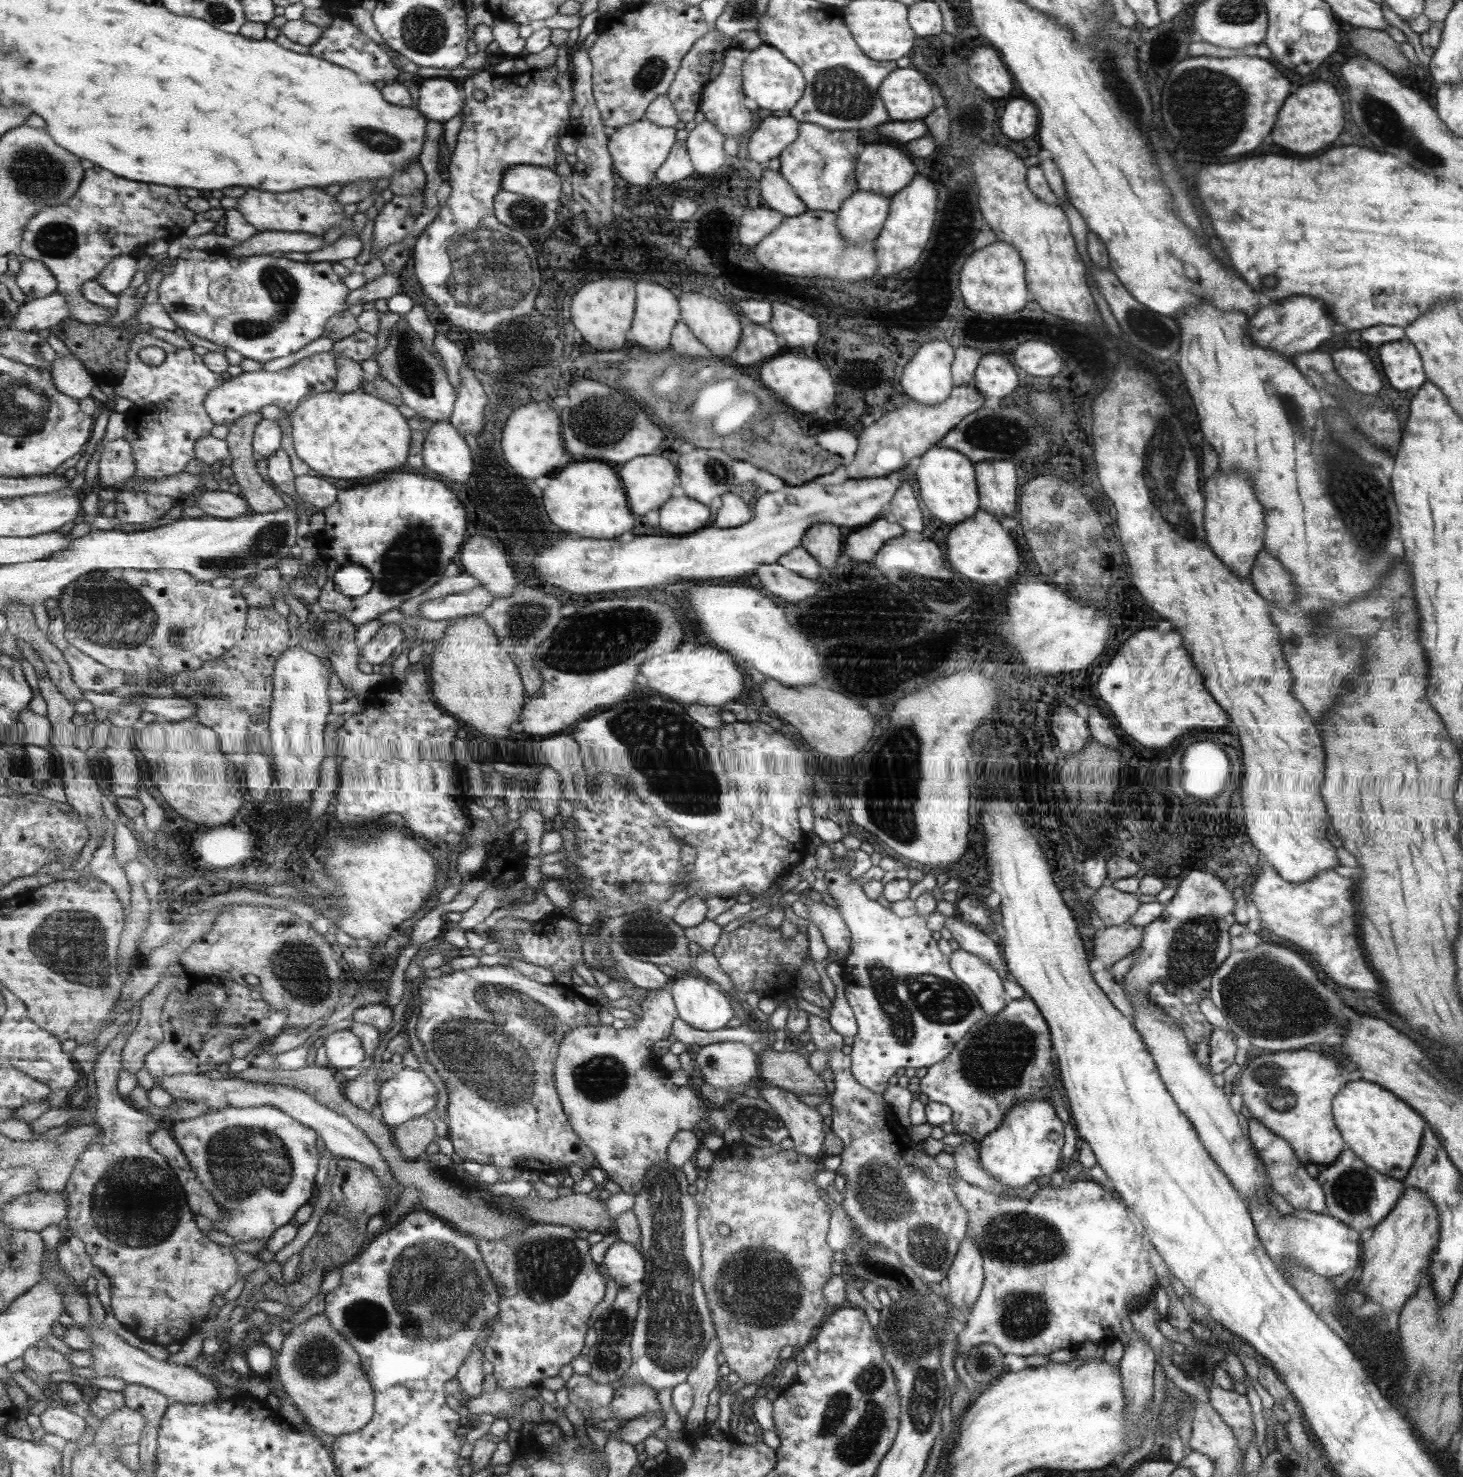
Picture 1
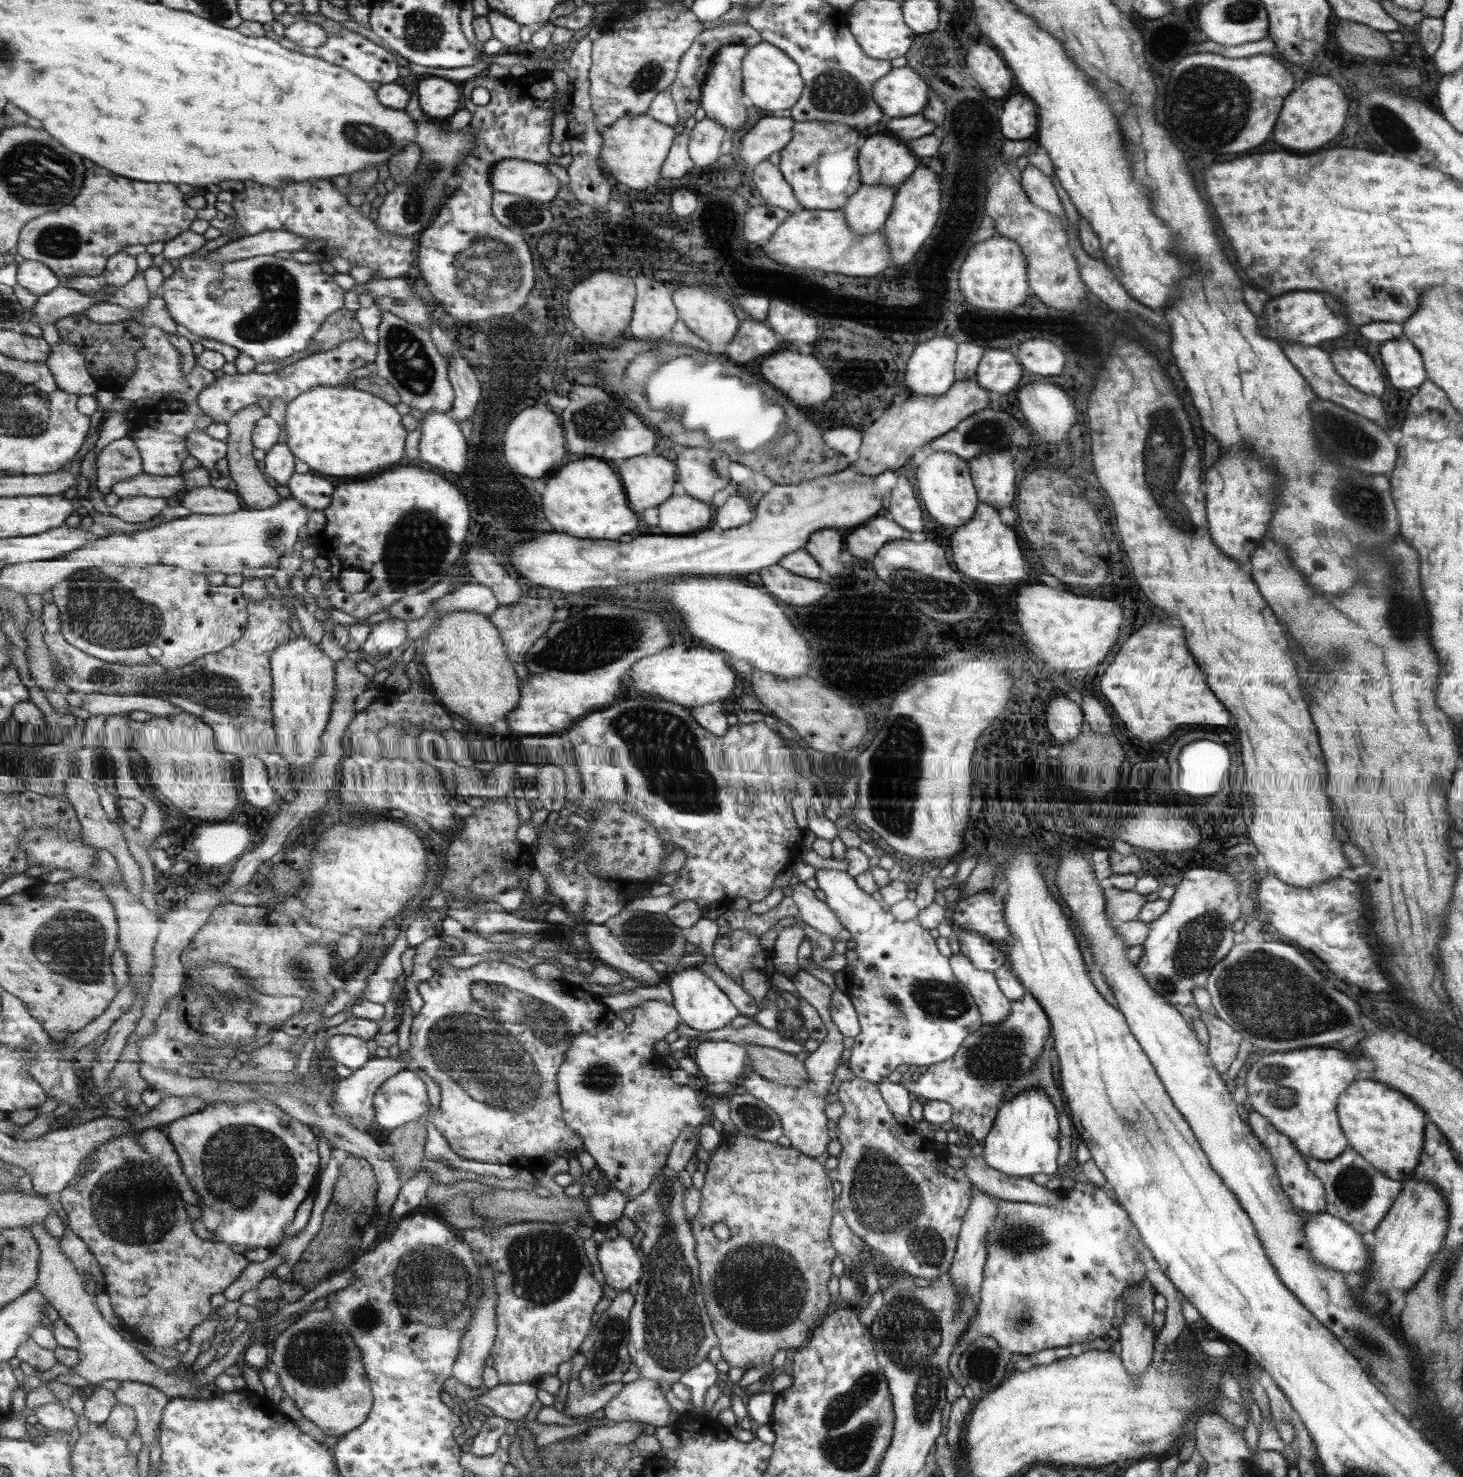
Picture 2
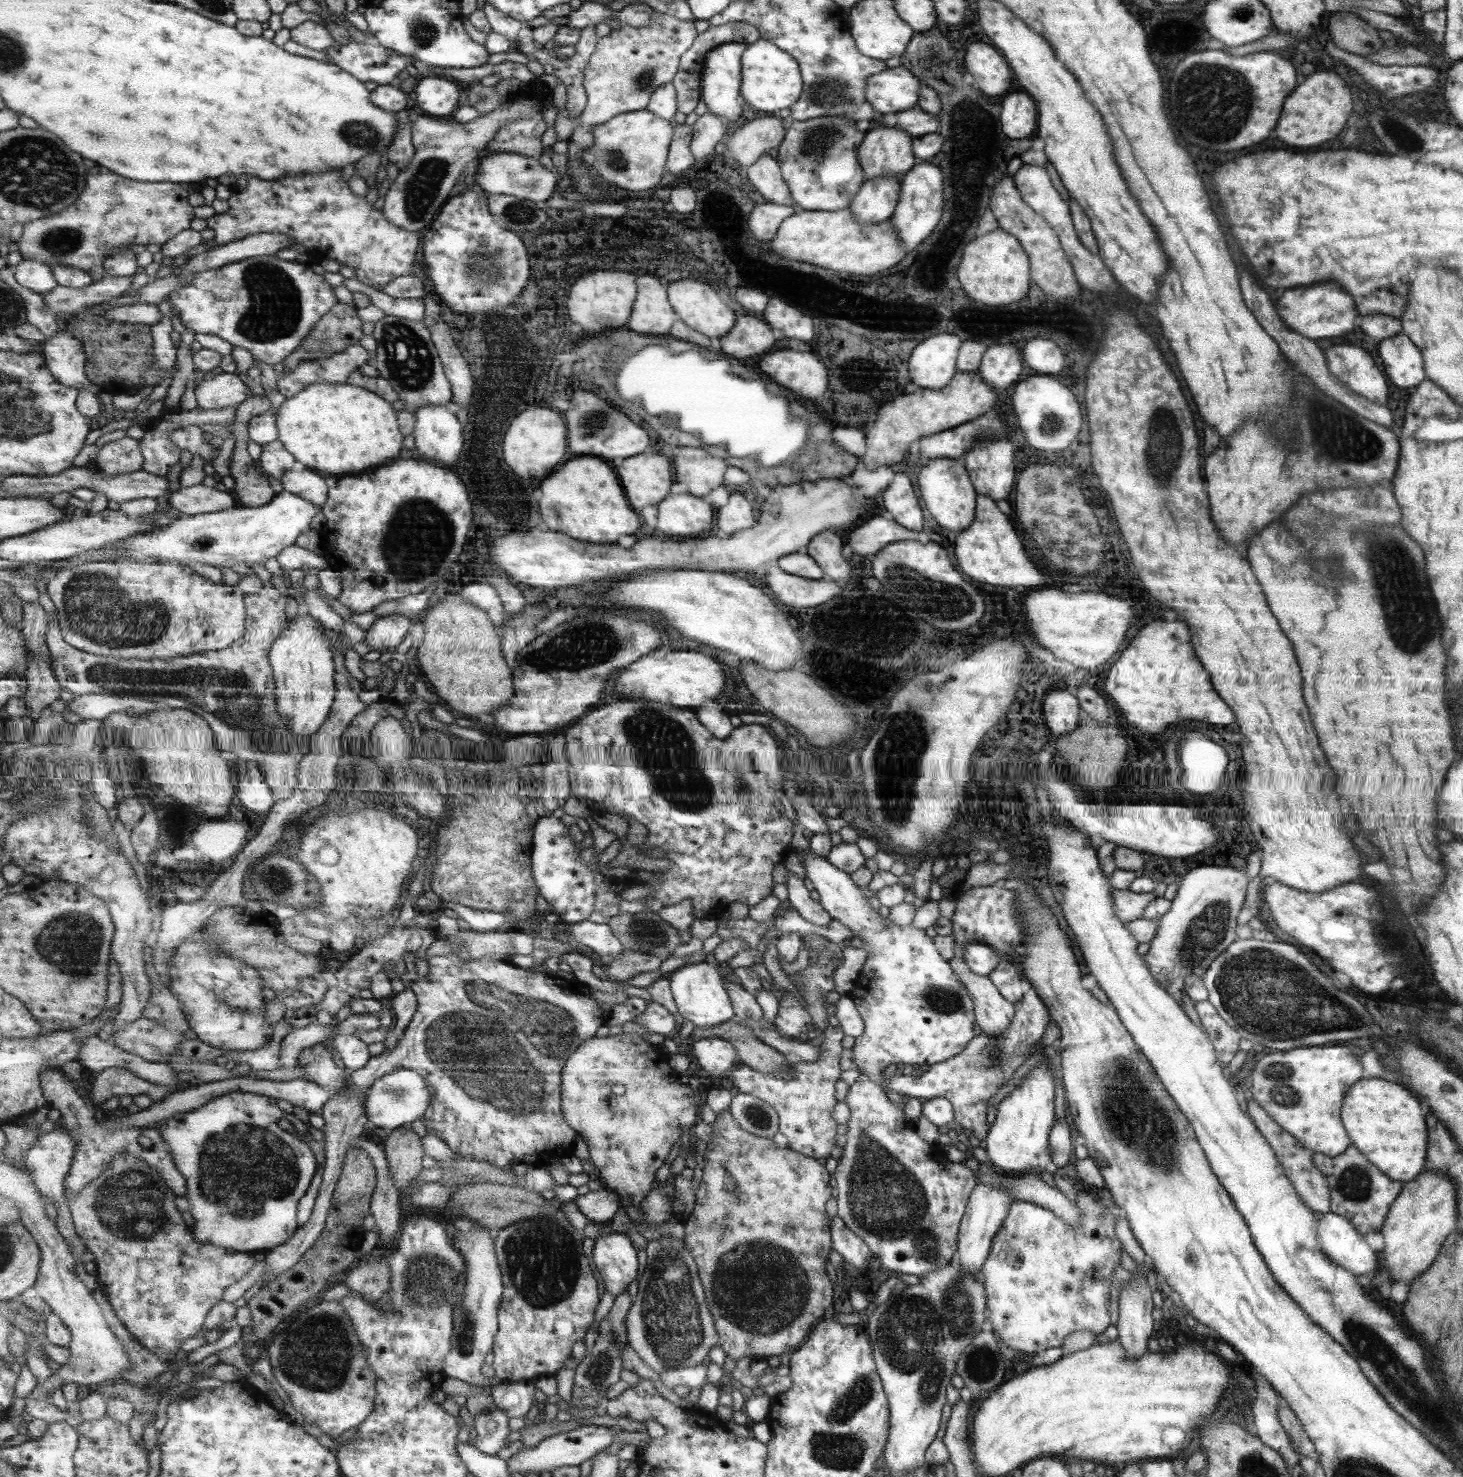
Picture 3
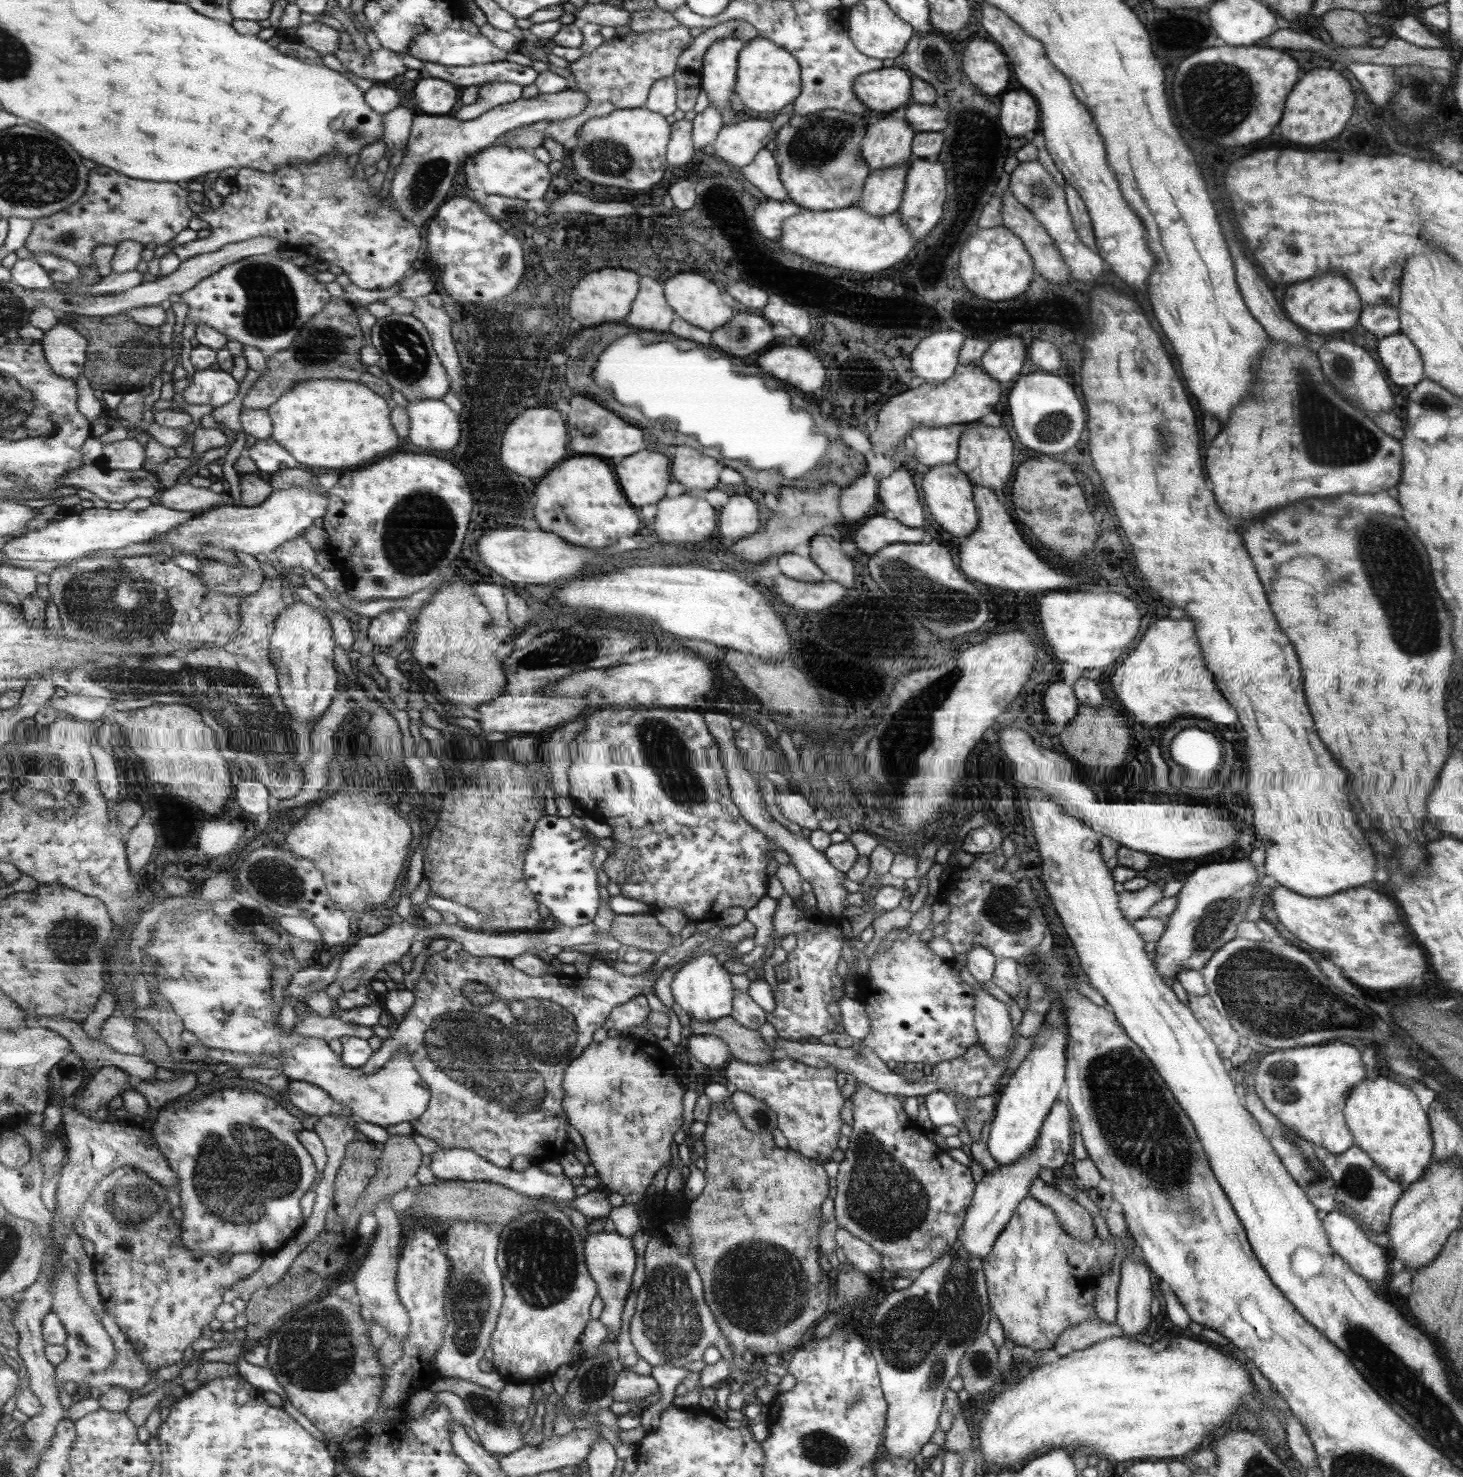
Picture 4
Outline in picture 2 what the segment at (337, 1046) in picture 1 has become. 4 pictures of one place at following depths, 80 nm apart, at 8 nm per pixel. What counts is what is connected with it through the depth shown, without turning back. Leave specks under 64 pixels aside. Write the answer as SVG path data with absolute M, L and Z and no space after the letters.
M334 1035L329 1041L328 1055L351 1071L363 1068L371 1062L371 1050L365 1039L355 1035Z

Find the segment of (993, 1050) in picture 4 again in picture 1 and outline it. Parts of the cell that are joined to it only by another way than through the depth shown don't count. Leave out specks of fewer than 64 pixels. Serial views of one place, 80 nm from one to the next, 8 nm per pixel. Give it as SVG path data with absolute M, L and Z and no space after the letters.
M960 948L948 957L951 970L970 989L987 1016L1001 1013L1006 1008L1004 986L1001 986L998 971L989 962Z

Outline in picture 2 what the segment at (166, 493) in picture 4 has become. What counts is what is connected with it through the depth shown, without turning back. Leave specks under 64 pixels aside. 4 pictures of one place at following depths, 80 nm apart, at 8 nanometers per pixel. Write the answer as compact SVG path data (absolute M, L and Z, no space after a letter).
M212 486L188 490L182 496L180 504L193 514L207 515L231 514L245 508L242 498L236 492Z

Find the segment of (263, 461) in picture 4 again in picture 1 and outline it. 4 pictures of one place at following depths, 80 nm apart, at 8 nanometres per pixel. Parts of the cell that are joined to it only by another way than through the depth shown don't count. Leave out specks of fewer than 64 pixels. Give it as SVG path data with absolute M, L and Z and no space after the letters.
M280 448L268 458L268 476L267 478L274 484L277 490L281 490L287 495L293 496L293 500L301 501L298 498L296 489L296 478L293 468L291 468L291 458L287 450Z

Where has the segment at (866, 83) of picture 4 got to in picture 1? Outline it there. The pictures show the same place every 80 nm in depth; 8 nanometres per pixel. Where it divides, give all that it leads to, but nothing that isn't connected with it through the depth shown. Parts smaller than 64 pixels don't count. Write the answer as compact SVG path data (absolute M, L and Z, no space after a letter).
M913 66L895 67L883 78L878 94L889 120L923 120L934 109L929 81Z

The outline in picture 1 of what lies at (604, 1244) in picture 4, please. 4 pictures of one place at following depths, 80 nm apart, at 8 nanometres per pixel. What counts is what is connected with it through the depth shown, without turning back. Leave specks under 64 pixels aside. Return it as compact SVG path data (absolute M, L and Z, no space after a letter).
M620 1239L606 1251L604 1264L618 1289L631 1286L634 1282L642 1283L645 1278L647 1260L643 1257L641 1249Z

